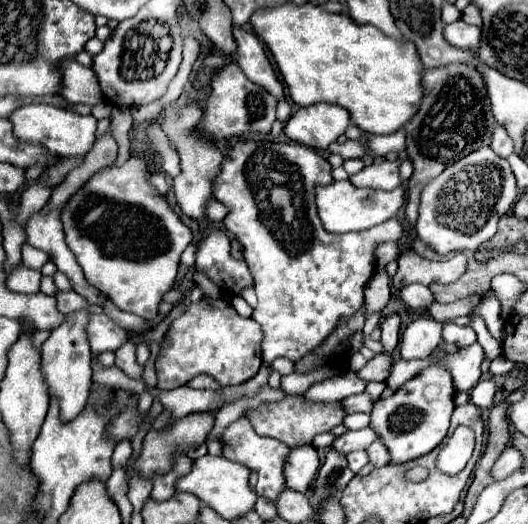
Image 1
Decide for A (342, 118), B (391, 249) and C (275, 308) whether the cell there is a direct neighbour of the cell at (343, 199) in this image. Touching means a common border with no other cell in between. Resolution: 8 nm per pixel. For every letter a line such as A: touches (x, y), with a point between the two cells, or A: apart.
A: apart
B: apart
C: touches (341, 232)

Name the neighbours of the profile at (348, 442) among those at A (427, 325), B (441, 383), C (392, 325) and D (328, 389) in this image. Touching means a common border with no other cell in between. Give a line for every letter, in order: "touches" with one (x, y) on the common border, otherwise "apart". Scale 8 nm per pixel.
A: apart
B: touches (375, 430)
C: apart
D: apart

